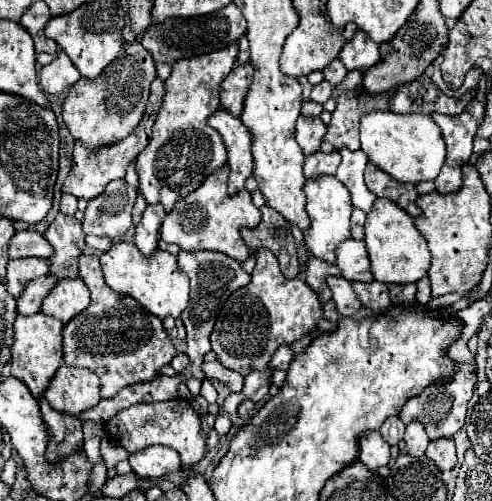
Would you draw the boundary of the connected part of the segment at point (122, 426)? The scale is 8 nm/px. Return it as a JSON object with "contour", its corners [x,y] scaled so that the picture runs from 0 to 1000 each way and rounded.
{"contour":[[[374,796],[268,808],[268,812],[244,820],[236,832],[228,832],[211,852],[224,864],[224,872],[244,880],[244,888],[260,904],[289,900],[305,888],[333,888],[333,892],[362,900],[370,940],[378,940],[378,932],[390,932],[394,924],[402,924],[419,908],[419,892],[415,892],[419,872],[407,864],[407,832],[390,816],[390,808]]]}

